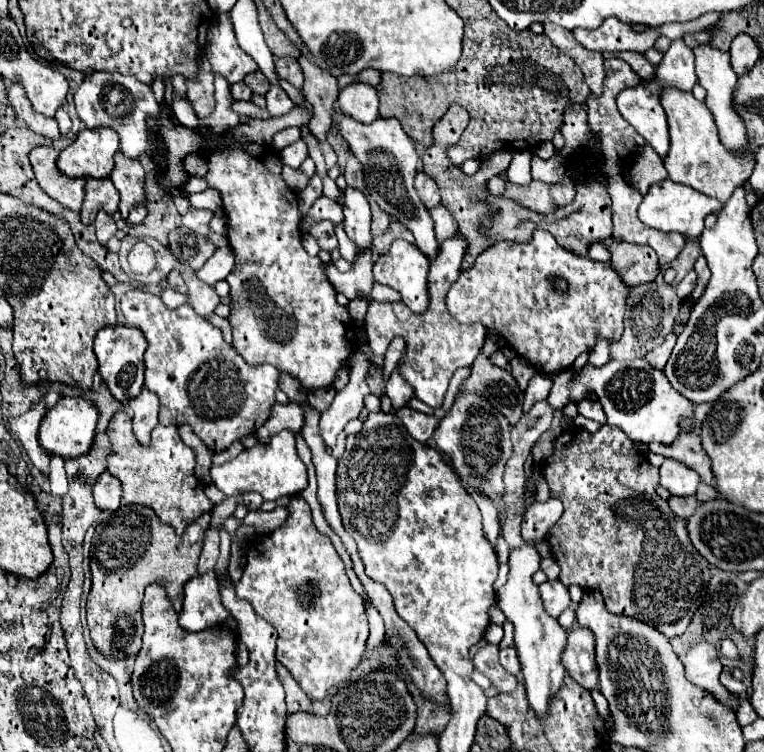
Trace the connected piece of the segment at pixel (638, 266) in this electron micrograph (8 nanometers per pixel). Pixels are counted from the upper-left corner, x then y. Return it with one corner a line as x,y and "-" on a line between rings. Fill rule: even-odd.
613,242
609,246
611,252
611,266
623,276
627,286
647,284
653,282
659,274
659,262
655,250
647,246
627,244
627,242

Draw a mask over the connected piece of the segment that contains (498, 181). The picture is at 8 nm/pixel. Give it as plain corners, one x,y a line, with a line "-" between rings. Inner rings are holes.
493,176
487,180
487,192
491,196
501,196
505,190
505,176

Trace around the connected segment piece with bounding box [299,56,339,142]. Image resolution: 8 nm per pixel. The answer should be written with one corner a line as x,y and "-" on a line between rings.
301,56
299,64
305,74
303,94
305,94
305,100
313,108
313,118
307,124
307,130
319,142
325,142
325,136
327,136
329,128
333,126
333,114
337,112
335,102
337,102
337,94
339,94
339,90
337,90
339,84
337,84
335,76
331,76
329,72
325,74
307,56

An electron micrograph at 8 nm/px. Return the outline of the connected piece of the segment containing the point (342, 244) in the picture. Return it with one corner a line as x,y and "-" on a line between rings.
343,224
339,228
335,228
335,234
339,238
339,252
340,255
349,262
354,262
355,256
358,253
359,249
356,244
351,242
351,238
345,234
343,230

